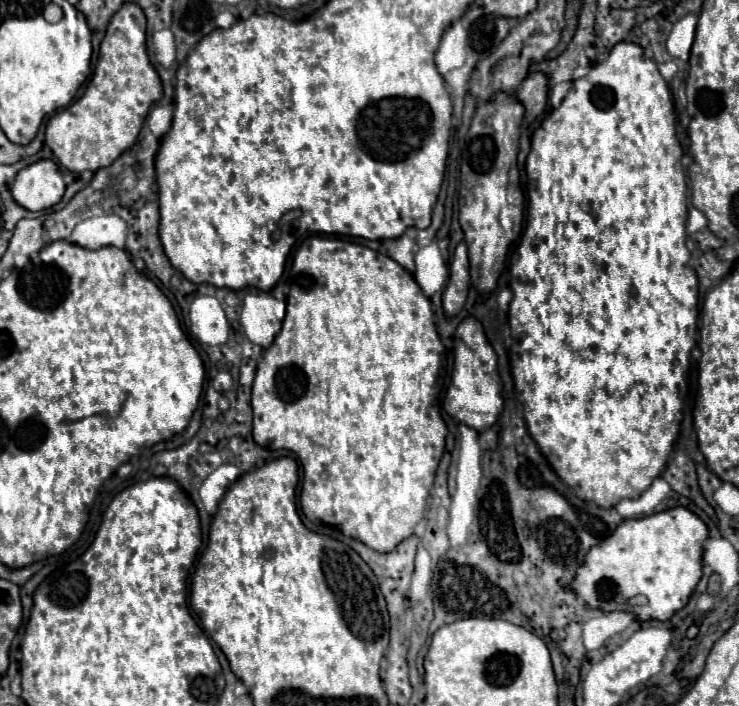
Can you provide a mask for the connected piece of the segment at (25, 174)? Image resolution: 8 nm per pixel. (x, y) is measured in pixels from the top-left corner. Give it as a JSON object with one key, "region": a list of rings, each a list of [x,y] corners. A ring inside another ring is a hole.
{"region":[[[38,160],[22,168],[10,188],[16,204],[22,204],[26,210],[46,210],[60,202],[64,196],[64,180],[56,162]]]}

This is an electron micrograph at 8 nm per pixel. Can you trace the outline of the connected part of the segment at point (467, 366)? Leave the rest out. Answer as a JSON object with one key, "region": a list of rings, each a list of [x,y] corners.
{"region":[[[466,318],[460,322],[454,334],[454,370],[452,370],[452,386],[446,390],[444,410],[456,418],[458,422],[482,432],[490,428],[500,412],[502,412],[502,396],[500,396],[500,376],[496,368],[496,352],[486,340],[482,326],[476,318]]]}

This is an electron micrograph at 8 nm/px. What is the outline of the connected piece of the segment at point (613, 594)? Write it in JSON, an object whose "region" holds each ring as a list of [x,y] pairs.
{"region":[[[688,508],[622,520],[602,544],[596,544],[584,556],[574,580],[570,580],[570,592],[602,612],[626,610],[640,622],[664,622],[686,606],[696,588],[702,576],[702,544],[706,538],[706,524]]]}

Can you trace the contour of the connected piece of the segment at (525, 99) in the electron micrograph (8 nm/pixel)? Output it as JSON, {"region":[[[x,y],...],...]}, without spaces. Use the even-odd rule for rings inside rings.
{"region":[[[540,72],[528,74],[526,80],[518,88],[518,100],[522,100],[522,104],[526,108],[522,128],[528,128],[530,122],[534,122],[536,116],[540,116],[544,112],[546,102],[548,102],[546,96],[548,96],[548,78]]]}

